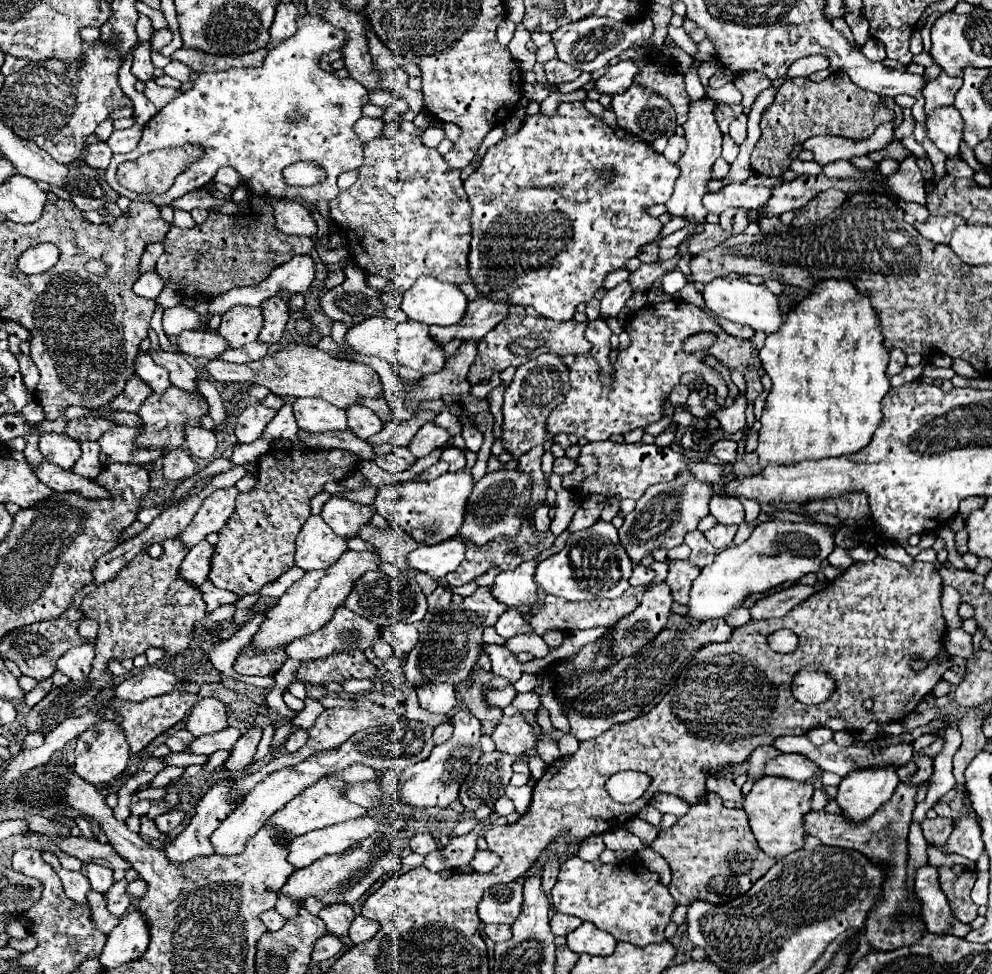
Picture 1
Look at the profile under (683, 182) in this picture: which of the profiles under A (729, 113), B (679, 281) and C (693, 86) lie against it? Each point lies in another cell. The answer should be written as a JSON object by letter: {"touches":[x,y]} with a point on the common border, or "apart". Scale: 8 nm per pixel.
{"A":{"touches":[716,120]},"B":"apart","C":{"touches":[698,100]}}

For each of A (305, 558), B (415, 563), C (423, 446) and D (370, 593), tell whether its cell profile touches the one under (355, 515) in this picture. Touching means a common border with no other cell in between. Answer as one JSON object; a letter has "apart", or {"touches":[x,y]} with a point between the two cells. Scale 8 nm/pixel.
{"A":{"touches":[330,527]},"B":"apart","C":"apart","D":"apart"}

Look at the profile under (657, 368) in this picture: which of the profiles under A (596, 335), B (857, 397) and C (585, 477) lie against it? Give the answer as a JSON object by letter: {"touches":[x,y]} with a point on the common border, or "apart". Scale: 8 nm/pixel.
{"A":{"touches":[601,372]},"B":{"touches":[760,360]},"C":{"touches":[598,440]}}

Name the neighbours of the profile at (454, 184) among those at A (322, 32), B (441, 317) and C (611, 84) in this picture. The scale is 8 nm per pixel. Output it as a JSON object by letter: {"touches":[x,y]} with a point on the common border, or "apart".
{"A":{"touches":[362,156]},"B":{"touches":[430,276]},"C":"apart"}

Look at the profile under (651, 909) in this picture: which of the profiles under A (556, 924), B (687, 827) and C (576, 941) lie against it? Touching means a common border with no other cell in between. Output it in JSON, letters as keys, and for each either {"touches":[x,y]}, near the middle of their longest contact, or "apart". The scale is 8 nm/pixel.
{"A":{"touches":[571,915]},"B":{"touches":[671,896]},"C":{"touches":[602,930]}}

